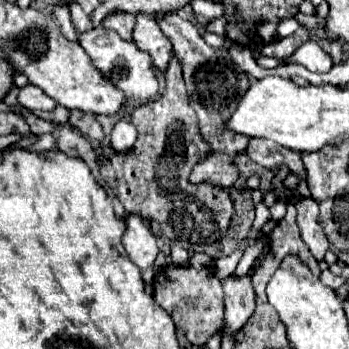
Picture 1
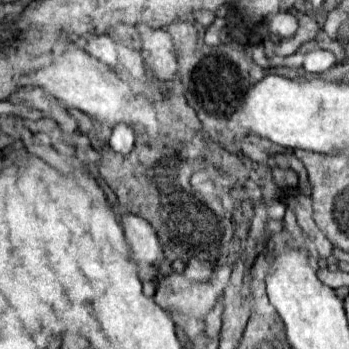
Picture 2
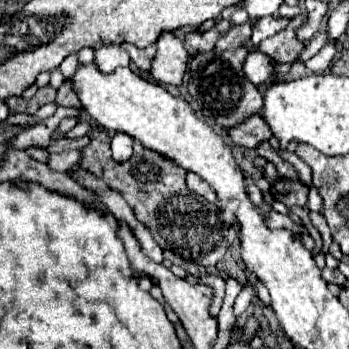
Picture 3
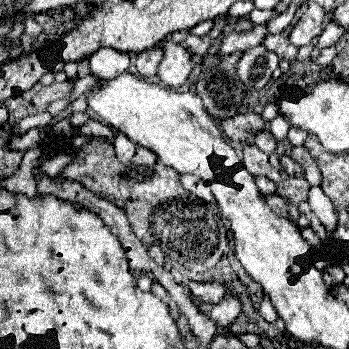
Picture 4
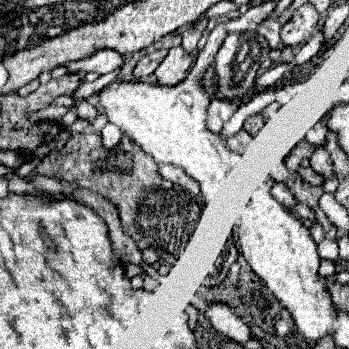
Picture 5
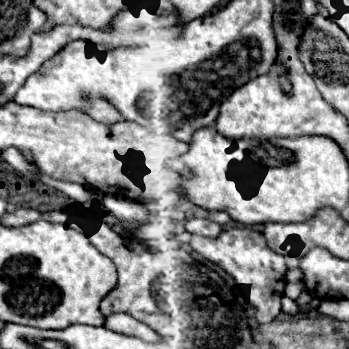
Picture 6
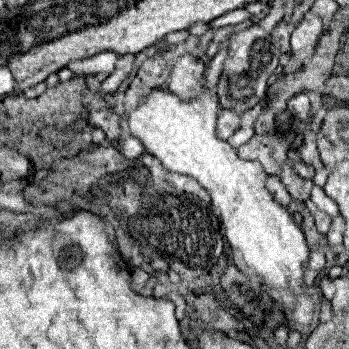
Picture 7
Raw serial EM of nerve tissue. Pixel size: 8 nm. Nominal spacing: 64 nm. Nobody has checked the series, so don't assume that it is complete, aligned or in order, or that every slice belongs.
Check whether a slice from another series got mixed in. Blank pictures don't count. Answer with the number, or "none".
6

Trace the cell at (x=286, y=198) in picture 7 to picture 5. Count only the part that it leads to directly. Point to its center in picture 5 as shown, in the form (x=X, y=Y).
(x=280, y=192)

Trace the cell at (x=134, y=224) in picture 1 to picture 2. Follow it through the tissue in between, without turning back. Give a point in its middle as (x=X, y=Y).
(x=142, y=238)

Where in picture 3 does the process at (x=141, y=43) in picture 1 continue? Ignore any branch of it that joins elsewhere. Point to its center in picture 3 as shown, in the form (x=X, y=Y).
(x=170, y=67)

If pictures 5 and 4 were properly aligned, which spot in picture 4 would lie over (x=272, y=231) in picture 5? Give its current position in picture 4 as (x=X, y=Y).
(x=261, y=224)

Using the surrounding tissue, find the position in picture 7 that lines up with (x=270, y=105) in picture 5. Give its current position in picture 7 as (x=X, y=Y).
(x=282, y=113)

